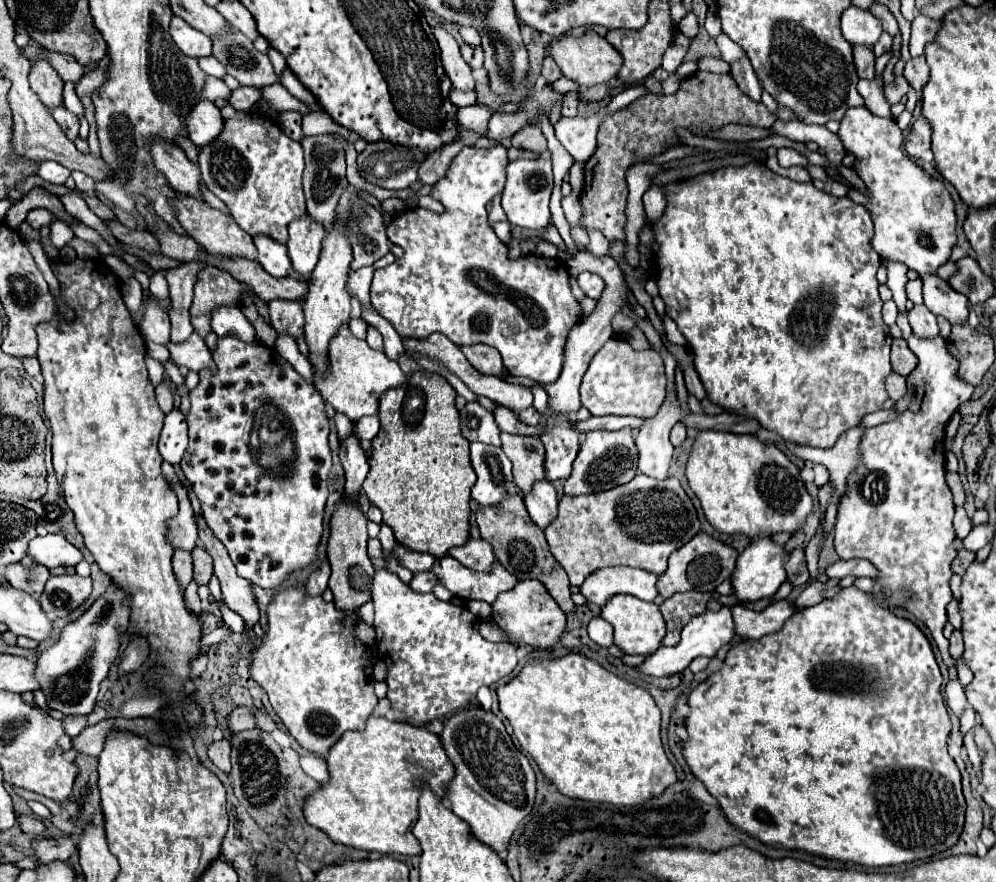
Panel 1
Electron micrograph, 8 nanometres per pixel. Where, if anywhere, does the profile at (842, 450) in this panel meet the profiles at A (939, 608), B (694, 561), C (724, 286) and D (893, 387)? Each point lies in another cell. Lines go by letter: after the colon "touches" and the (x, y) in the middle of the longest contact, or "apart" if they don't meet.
A: touches (846, 479)
B: apart
C: touches (830, 446)
D: apart

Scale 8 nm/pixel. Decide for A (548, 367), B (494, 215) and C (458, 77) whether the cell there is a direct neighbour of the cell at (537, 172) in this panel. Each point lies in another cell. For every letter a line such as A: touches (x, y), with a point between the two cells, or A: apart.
A: touches (505, 176)
B: touches (503, 208)
C: apart

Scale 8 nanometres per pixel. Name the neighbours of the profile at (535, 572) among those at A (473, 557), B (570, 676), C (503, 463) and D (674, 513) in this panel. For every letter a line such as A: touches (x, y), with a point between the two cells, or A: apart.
A: touches (491, 546)
B: apart
C: touches (495, 504)
D: touches (555, 558)

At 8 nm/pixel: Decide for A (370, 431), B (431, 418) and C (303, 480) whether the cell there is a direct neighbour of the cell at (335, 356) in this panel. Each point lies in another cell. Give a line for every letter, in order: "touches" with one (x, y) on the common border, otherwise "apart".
A: touches (366, 415)
B: touches (386, 391)
C: touches (319, 393)

